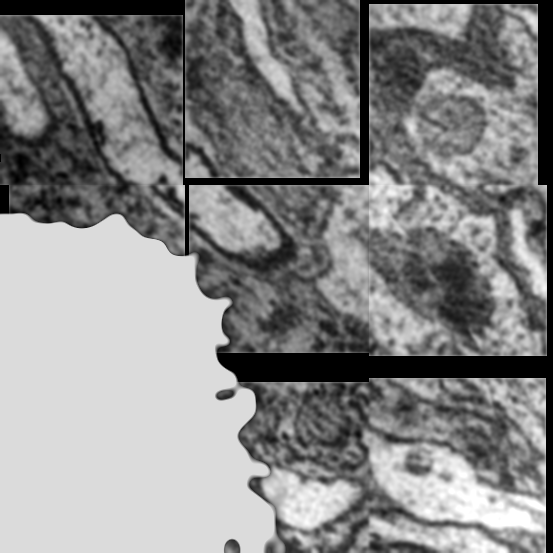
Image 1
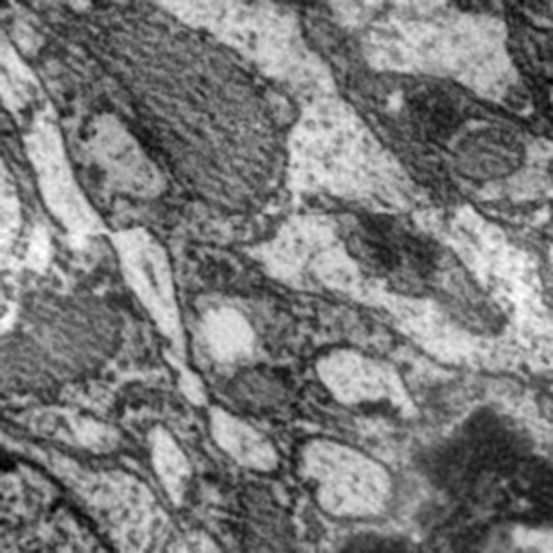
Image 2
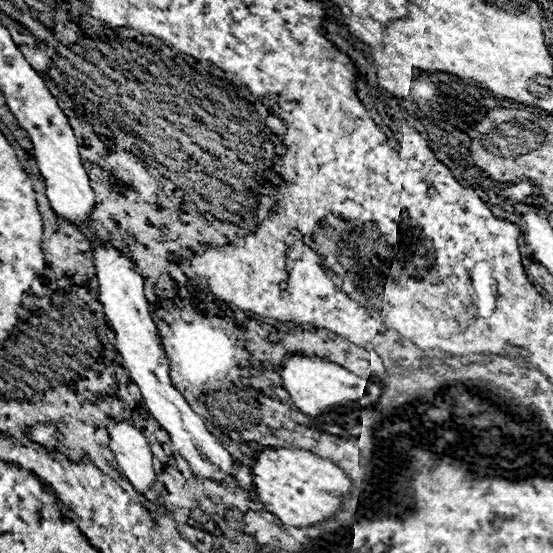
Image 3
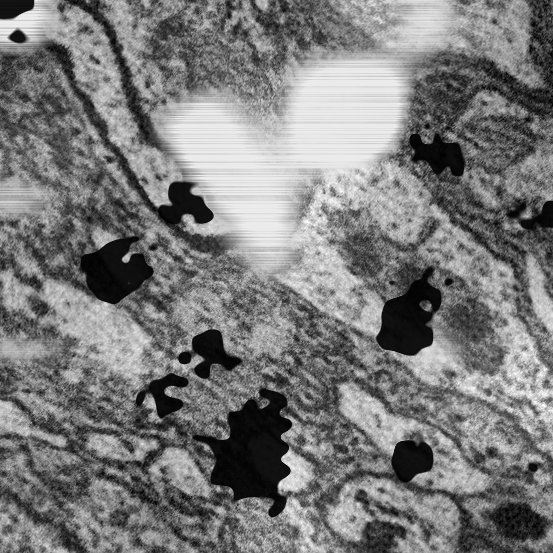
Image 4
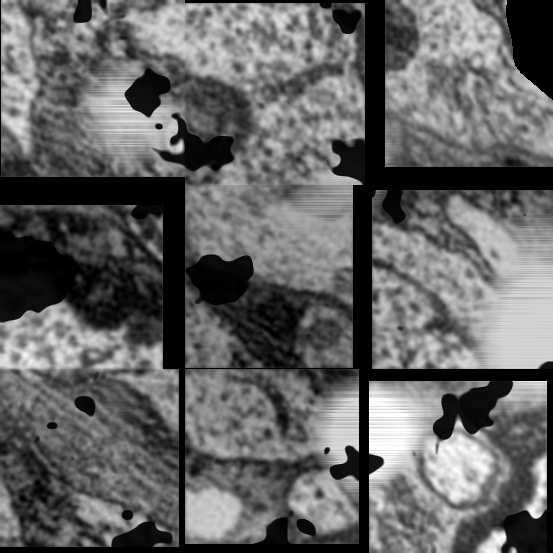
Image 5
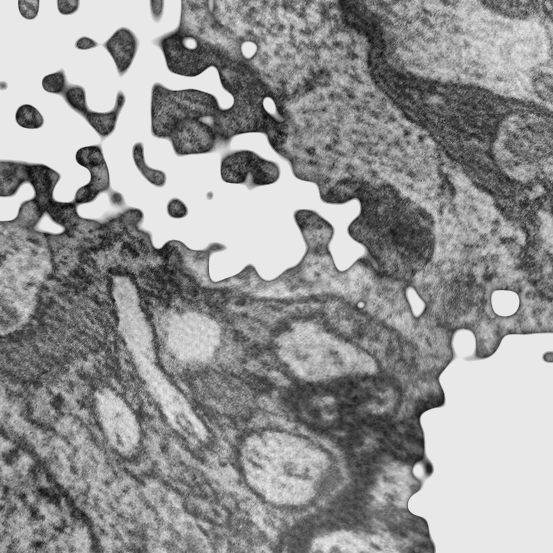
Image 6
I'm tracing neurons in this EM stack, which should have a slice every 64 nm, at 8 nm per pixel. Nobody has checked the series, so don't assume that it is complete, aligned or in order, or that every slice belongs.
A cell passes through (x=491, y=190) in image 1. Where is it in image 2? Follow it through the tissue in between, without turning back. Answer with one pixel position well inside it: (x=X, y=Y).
(x=539, y=218)

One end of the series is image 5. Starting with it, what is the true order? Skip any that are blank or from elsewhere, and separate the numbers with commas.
5, 6, 3, 2, 4, 1

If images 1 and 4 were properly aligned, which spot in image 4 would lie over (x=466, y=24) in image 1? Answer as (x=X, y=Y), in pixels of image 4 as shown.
(x=519, y=41)

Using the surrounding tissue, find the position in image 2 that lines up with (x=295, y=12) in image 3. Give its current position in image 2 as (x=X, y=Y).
(x=289, y=0)

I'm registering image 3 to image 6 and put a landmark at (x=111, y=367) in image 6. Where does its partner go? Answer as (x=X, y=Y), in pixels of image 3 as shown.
(x=110, y=386)

